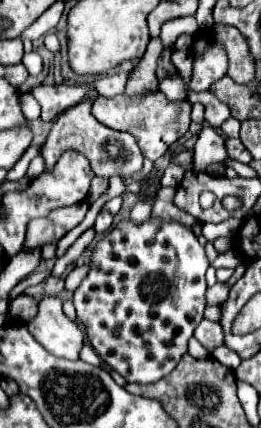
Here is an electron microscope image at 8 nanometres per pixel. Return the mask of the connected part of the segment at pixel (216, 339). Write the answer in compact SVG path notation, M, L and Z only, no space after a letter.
M201 320L201 324L195 328L195 338L209 350L213 352L217 346L223 346L223 328L219 322L211 320Z

